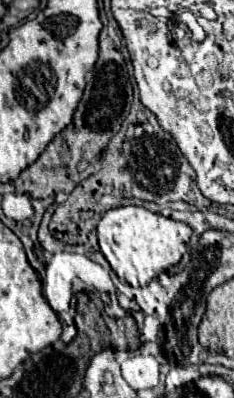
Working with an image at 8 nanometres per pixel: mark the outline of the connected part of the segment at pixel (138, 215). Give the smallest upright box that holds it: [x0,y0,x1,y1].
[98,206,192,288]

